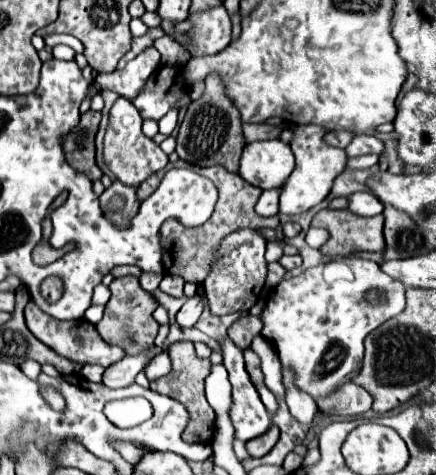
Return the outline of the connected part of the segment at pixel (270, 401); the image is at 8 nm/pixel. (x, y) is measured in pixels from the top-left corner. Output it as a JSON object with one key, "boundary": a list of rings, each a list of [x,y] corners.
{"boundary":[[[260,385],[260,387],[258,387],[258,393],[260,393],[260,397],[262,397],[264,407],[270,411],[270,415],[274,415],[274,413],[276,413],[276,409],[278,409],[278,401],[276,401],[276,397],[272,395],[272,391],[270,391],[268,387]]]}

